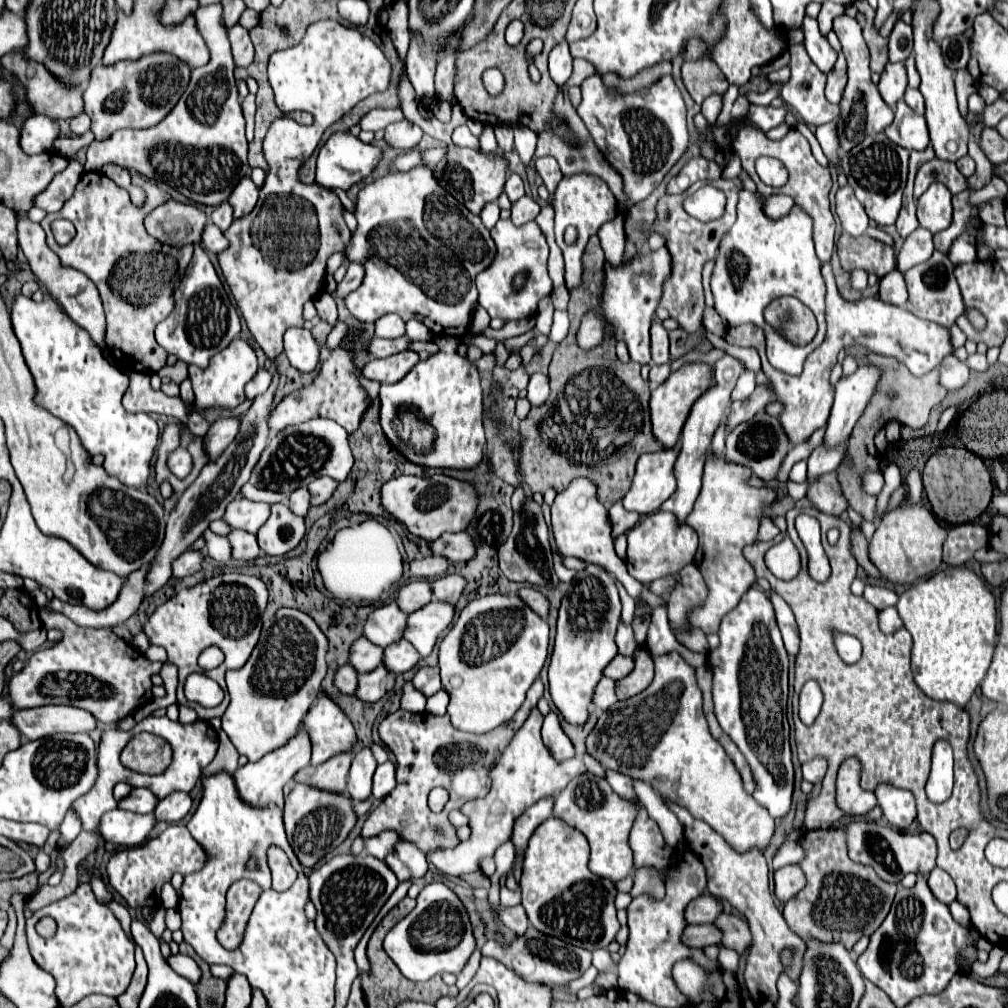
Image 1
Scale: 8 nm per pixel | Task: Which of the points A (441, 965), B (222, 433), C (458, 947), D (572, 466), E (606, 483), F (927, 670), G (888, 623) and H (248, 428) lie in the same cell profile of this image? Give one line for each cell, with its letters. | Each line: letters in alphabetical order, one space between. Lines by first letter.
A C
B
D E
F
G
H

